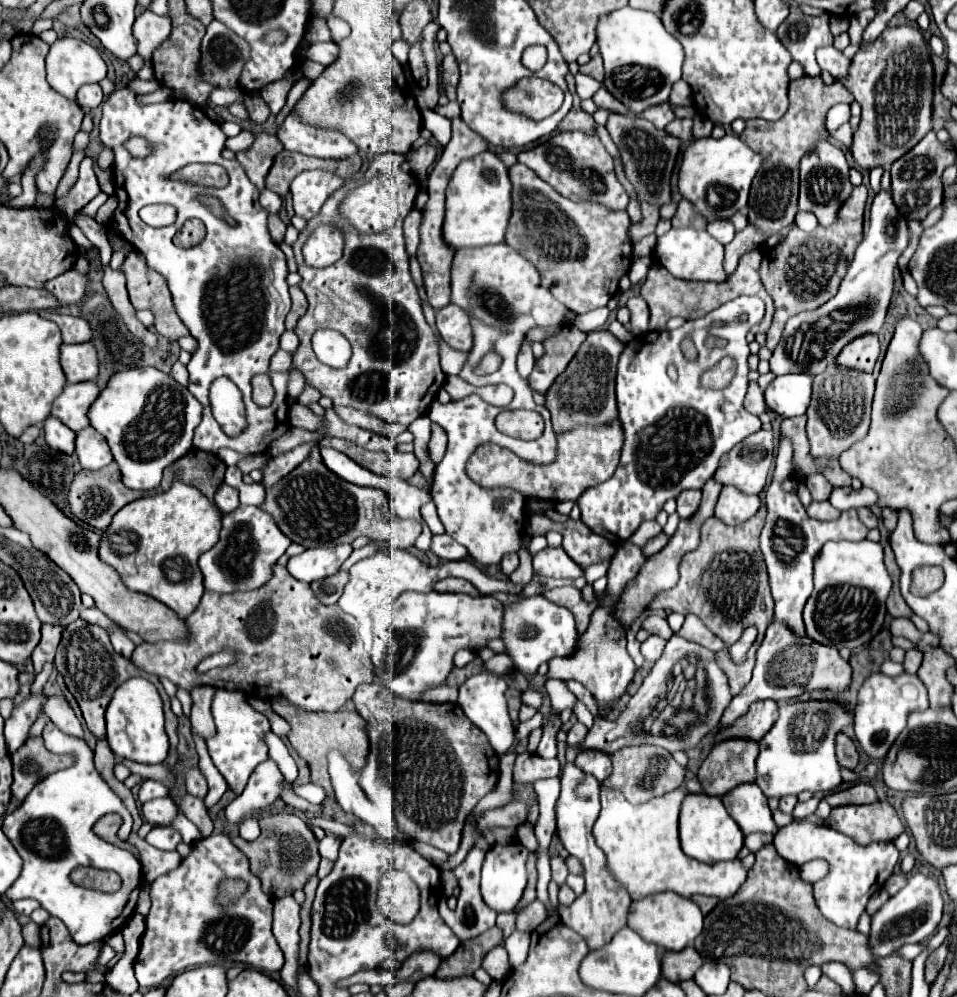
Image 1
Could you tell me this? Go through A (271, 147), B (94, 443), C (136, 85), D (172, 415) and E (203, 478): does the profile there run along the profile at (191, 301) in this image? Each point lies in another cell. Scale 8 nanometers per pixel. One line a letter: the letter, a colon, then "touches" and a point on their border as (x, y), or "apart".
A: touches (247, 174)
B: apart
C: touches (129, 89)
D: touches (201, 416)
E: touches (203, 450)

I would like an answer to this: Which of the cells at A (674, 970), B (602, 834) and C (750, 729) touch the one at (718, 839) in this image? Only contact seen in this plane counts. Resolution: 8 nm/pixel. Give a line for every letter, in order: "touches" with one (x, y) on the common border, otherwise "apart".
A: apart
B: touches (681, 846)
C: apart

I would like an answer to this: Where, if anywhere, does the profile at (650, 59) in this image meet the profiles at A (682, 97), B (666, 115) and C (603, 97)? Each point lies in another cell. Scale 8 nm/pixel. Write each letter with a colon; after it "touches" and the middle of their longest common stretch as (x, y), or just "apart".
A: touches (671, 88)
B: touches (652, 105)
C: touches (616, 99)

